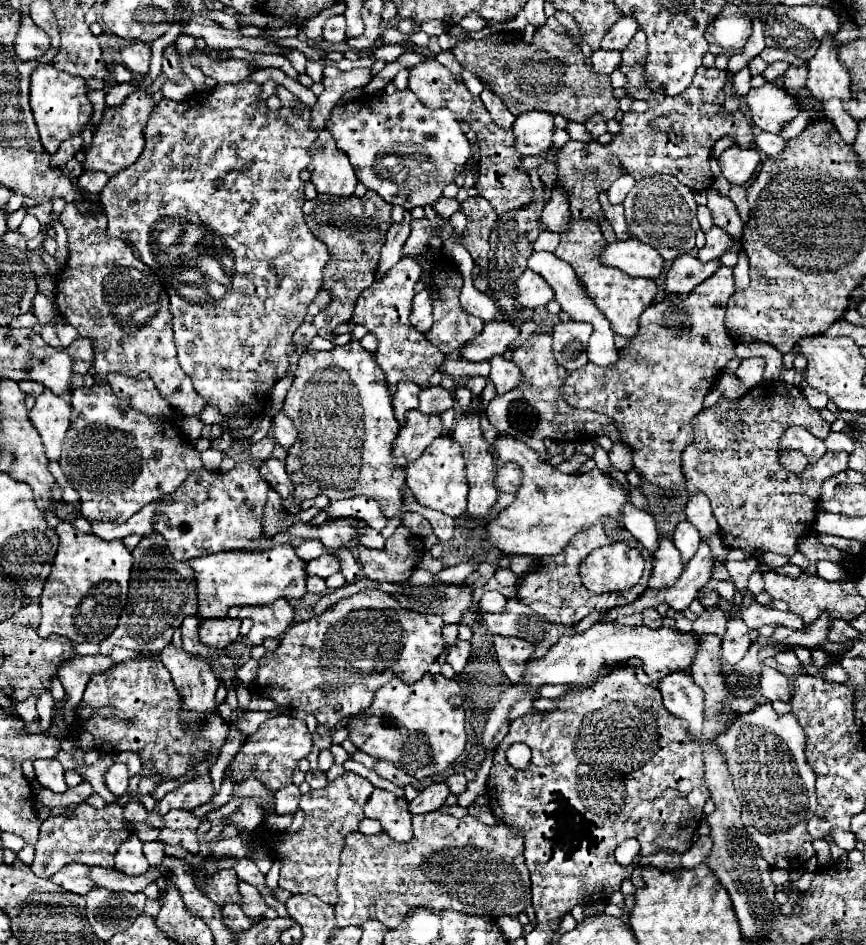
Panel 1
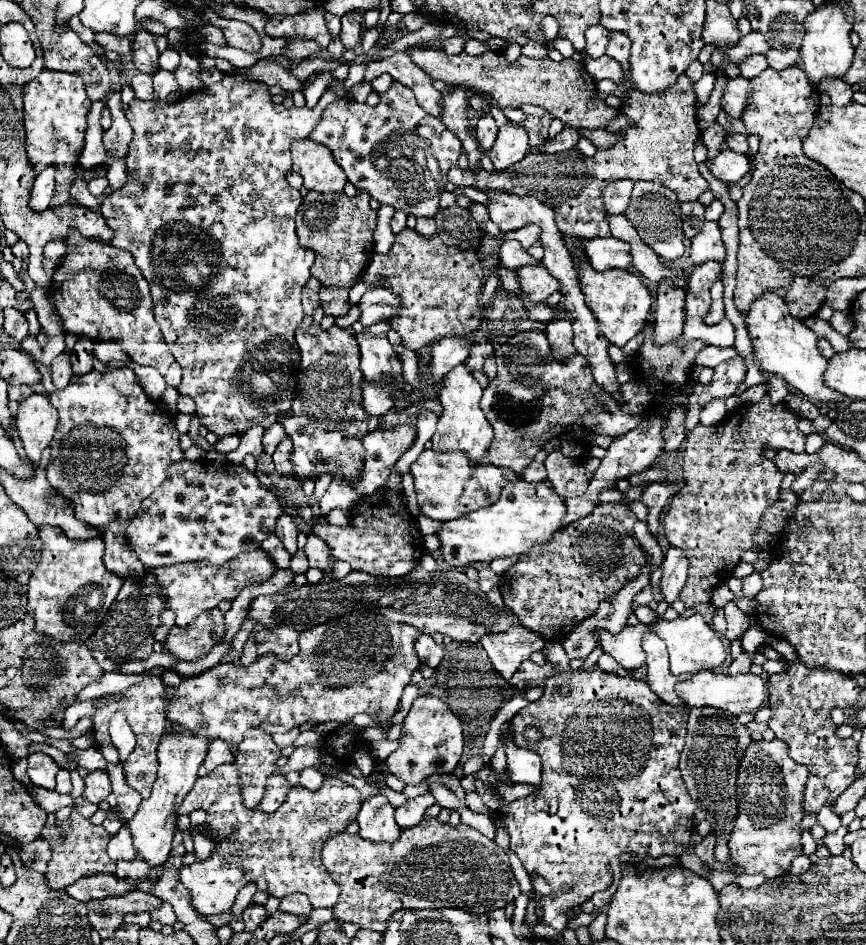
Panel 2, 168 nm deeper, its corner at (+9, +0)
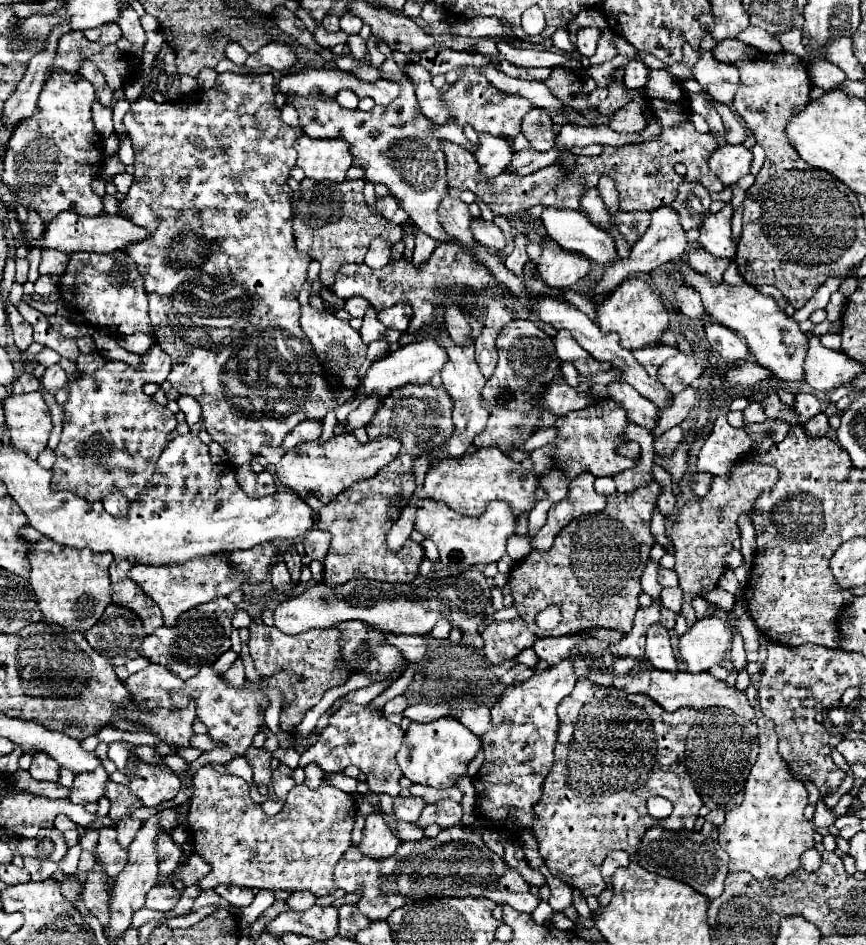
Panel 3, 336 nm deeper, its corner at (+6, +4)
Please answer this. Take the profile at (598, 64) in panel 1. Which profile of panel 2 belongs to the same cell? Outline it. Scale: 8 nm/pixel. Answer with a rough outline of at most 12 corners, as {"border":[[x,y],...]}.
{"border":[[583,59],[597,81],[623,81],[621,65],[609,59]]}

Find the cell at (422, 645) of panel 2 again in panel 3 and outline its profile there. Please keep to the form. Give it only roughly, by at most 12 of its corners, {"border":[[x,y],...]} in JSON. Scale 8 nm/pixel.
{"border":[[386,635],[406,661],[426,655],[422,637]]}

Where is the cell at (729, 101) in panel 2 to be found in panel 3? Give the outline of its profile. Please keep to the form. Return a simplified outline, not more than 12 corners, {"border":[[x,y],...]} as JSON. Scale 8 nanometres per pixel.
{"border":[[702,51],[692,79],[718,103],[730,105],[738,69]]}

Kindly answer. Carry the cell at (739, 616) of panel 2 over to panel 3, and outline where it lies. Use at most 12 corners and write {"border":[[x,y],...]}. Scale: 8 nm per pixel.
{"border":[[736,633],[732,641],[730,661],[734,671],[742,671],[746,665],[744,641]]}

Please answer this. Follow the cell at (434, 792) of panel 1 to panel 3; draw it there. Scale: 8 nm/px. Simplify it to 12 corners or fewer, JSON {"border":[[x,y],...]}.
{"border":[[396,797],[398,821],[414,823],[424,809],[420,797]]}

